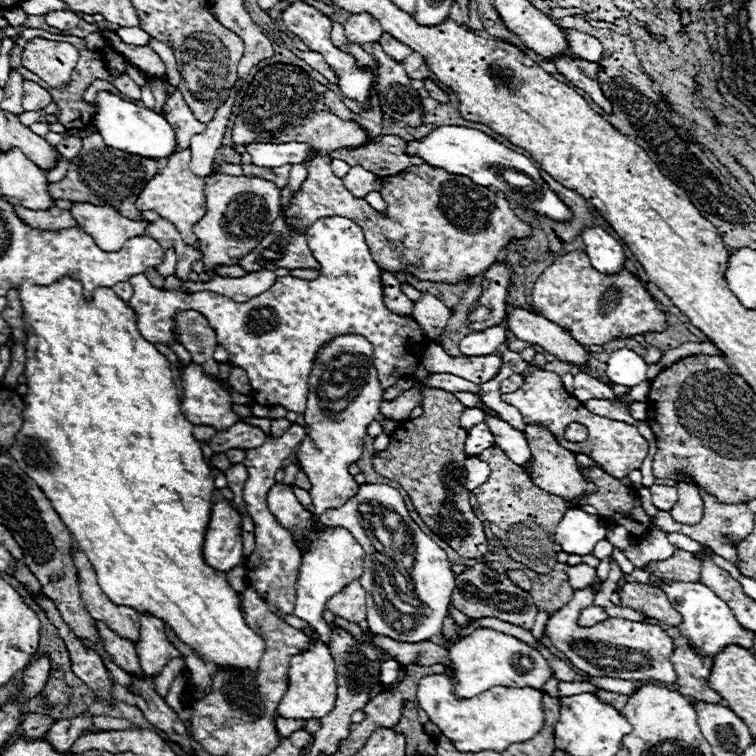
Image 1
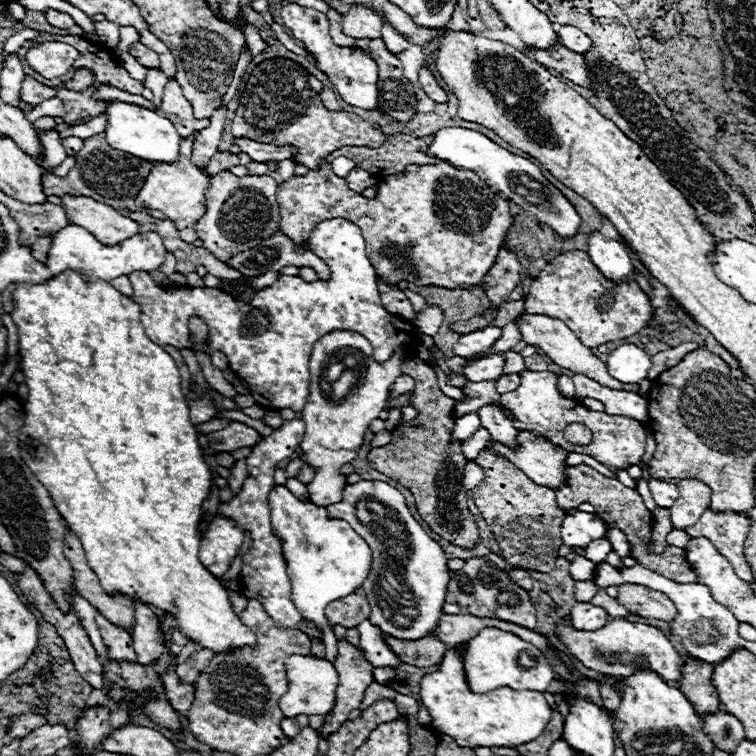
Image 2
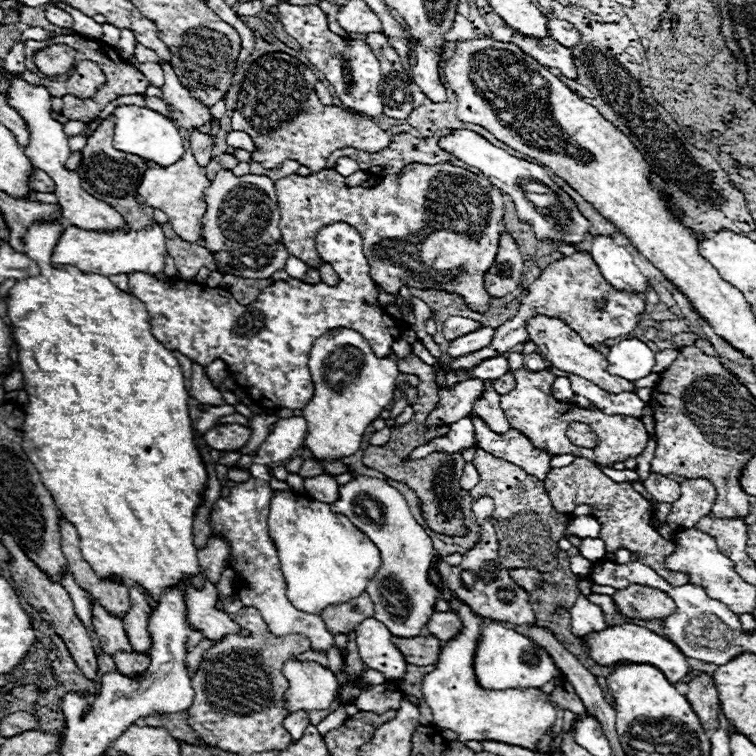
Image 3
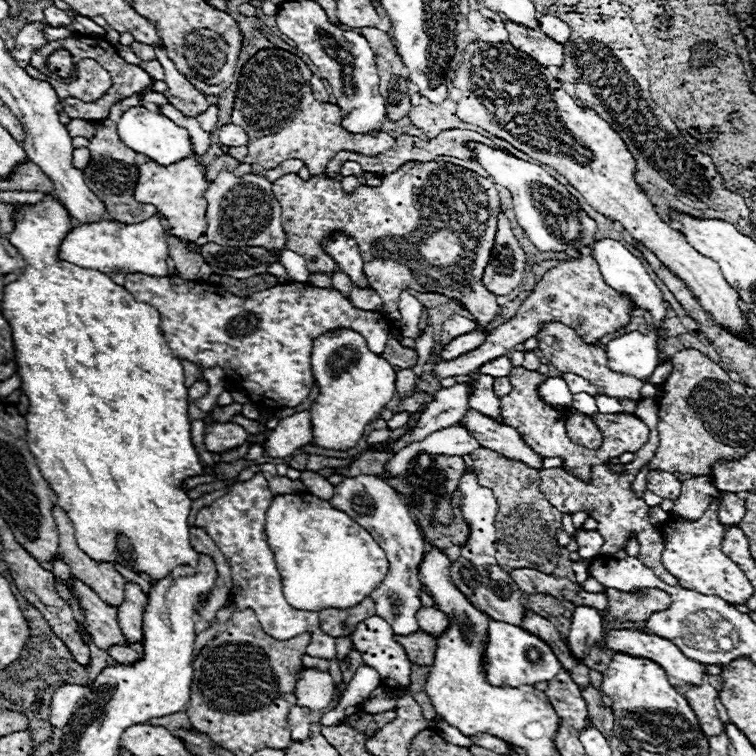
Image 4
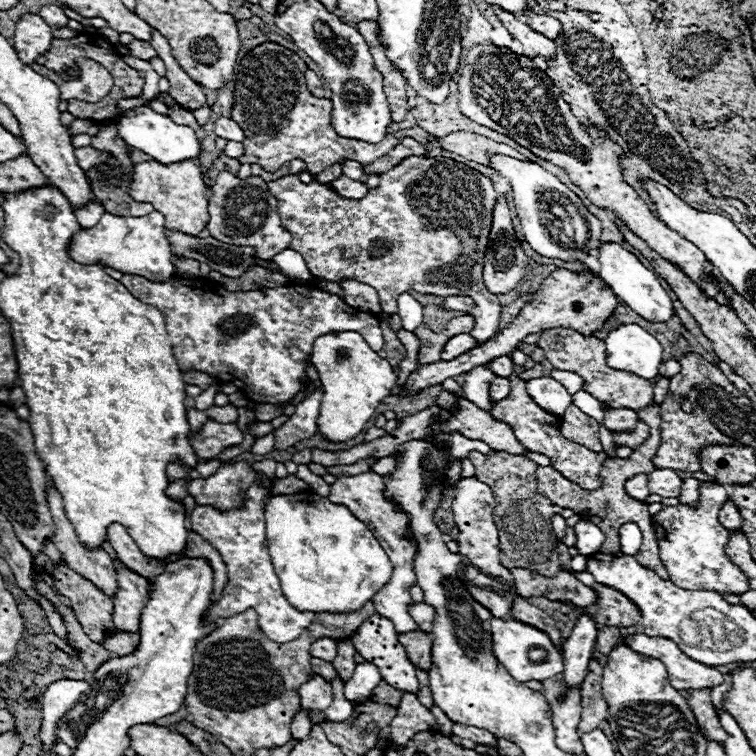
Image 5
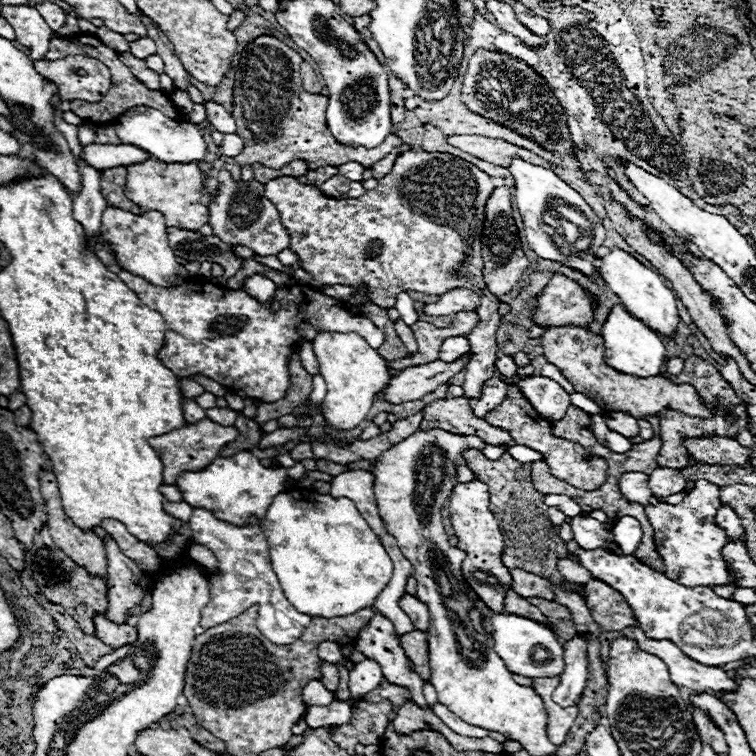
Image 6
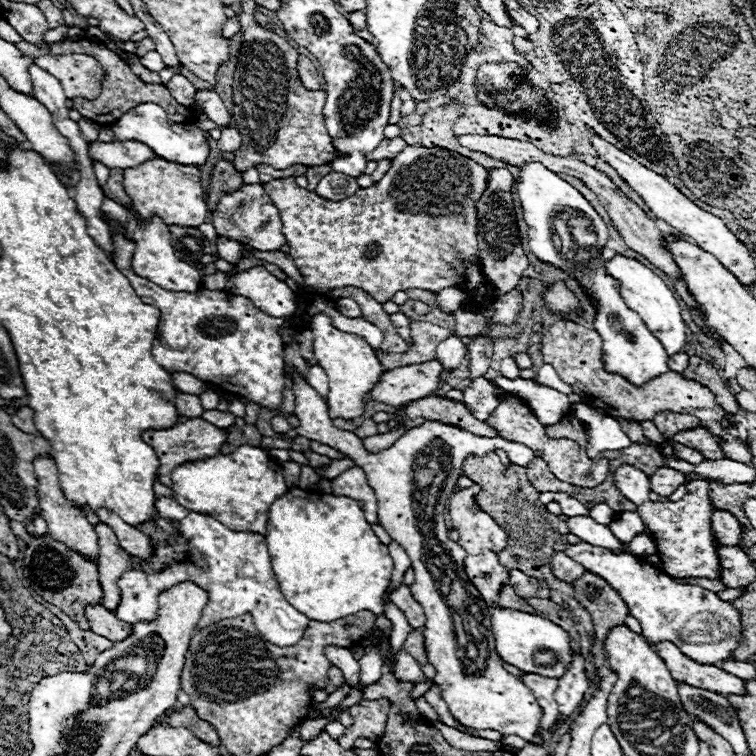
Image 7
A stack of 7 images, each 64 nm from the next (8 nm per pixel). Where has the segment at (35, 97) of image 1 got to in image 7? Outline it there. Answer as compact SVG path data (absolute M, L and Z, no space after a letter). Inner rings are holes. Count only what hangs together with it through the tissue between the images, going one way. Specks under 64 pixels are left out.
M70 54L70 56L40 56L34 60L38 68L44 68L46 72L54 74L62 90L66 92L66 98L88 98L94 100L102 92L102 80L104 80L104 68L98 60L84 56L84 54Z

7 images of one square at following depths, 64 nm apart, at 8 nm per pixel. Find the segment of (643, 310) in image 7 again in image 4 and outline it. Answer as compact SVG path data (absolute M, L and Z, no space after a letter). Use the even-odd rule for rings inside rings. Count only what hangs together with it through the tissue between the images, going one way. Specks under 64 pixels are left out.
M602 238L602 240L596 240L592 244L592 256L594 260L598 262L600 266L600 272L604 276L604 280L608 282L608 286L612 286L616 292L622 292L622 294L628 294L636 300L638 308L644 308L652 314L654 322L662 322L664 320L664 314L666 314L666 308L664 308L664 300L662 300L662 292L660 288L654 284L654 280L648 276L648 272L644 270L642 262L630 252L626 250L624 244L616 242L616 240L610 240L610 238Z

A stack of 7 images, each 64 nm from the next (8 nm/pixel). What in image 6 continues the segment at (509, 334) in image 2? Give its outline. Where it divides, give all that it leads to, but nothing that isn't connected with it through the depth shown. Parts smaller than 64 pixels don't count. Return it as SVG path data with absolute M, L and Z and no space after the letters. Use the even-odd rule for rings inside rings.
M554 274L544 290L536 296L538 306L534 308L534 326L580 326L588 330L594 322L594 294L588 294L576 280L564 274ZM470 354L454 362L436 360L432 364L420 364L396 372L388 388L382 392L382 398L392 404L402 404L410 400L420 400L428 392L436 390L440 384L446 384L456 372L464 370L470 362Z

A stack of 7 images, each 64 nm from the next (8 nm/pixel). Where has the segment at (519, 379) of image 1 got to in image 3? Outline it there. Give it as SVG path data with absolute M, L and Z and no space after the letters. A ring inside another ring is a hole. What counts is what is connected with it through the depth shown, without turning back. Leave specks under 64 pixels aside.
M506 372L504 376L500 376L500 380L494 380L492 386L494 386L494 390L496 390L498 394L508 394L508 392L512 392L512 388L516 388L514 374L512 374L512 372Z

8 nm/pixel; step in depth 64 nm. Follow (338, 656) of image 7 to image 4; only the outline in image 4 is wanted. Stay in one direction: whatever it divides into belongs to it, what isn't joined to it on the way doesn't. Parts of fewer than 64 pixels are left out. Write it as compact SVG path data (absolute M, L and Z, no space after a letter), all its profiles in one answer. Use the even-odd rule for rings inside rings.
M256 472L252 480L234 484L226 496L218 498L210 506L202 508L196 514L194 524L206 528L206 532L218 544L226 562L232 568L234 588L232 588L232 596L228 598L228 602L234 604L238 610L252 608L258 614L258 620L260 620L264 632L268 632L276 640L288 640L298 634L310 632L312 642L308 646L308 654L330 660L336 656L336 642L332 636L328 636L320 630L318 612L296 610L286 602L286 598L282 594L282 580L278 580L280 572L278 572L274 554L272 554L272 550L268 546L268 538L266 538L266 512L270 508L272 498L274 496L268 488L266 478L262 476L262 472Z

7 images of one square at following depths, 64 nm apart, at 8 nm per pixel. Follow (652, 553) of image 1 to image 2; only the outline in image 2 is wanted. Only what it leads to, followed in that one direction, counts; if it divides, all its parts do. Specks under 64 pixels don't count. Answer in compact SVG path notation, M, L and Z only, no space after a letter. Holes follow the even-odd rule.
M656 508L652 512L652 544L650 544L652 552L664 552L664 548L668 546L666 536L670 534L670 530L672 530L670 508Z

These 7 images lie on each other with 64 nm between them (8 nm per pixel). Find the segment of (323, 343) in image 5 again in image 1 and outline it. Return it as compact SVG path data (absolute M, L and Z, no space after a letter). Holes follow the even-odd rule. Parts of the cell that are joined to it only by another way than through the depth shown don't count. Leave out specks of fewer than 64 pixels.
M356 334L336 336L316 354L314 370L310 376L308 406L304 412L306 436L296 452L296 462L300 470L306 472L312 482L310 496L316 508L316 516L320 516L328 508L340 508L340 504L344 504L348 496L356 494L356 480L352 474L348 474L348 466L362 456L366 428L376 418L384 394L372 360L372 344ZM340 384L350 384L350 390L344 398L332 402L326 390Z

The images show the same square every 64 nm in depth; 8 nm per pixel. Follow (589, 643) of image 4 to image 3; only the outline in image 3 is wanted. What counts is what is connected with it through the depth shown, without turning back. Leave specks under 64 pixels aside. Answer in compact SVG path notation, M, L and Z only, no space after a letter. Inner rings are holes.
M580 596L574 602L570 616L572 616L572 634L576 634L576 636L584 636L588 632L598 632L608 626L604 620L602 608L588 602L584 596Z

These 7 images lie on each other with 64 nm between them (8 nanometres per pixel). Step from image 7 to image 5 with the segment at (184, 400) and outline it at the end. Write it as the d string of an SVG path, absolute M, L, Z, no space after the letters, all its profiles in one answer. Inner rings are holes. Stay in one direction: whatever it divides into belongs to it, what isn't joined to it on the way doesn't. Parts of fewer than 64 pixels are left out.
M190 408L190 410L188 410L188 422L190 422L190 428L192 428L194 434L204 426L206 420L208 420L208 416L206 416L204 412L200 412L200 410L196 410L196 408Z

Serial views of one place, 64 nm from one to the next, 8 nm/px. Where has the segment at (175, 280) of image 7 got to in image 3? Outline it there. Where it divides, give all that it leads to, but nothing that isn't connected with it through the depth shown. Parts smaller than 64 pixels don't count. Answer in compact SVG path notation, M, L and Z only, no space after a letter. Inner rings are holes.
M78 226L64 228L54 254L52 264L72 264L84 272L96 272L102 276L116 276L120 272L146 272L146 274L158 274L164 270L164 258L166 258L166 244L164 244L164 232L160 226L148 226L144 230L132 230L128 234L116 232L116 234L100 234L92 230L82 230Z

